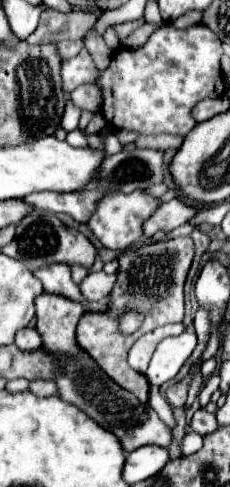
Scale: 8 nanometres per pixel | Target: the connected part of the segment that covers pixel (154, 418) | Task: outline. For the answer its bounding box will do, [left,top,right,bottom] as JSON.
[36,294,172,452]

